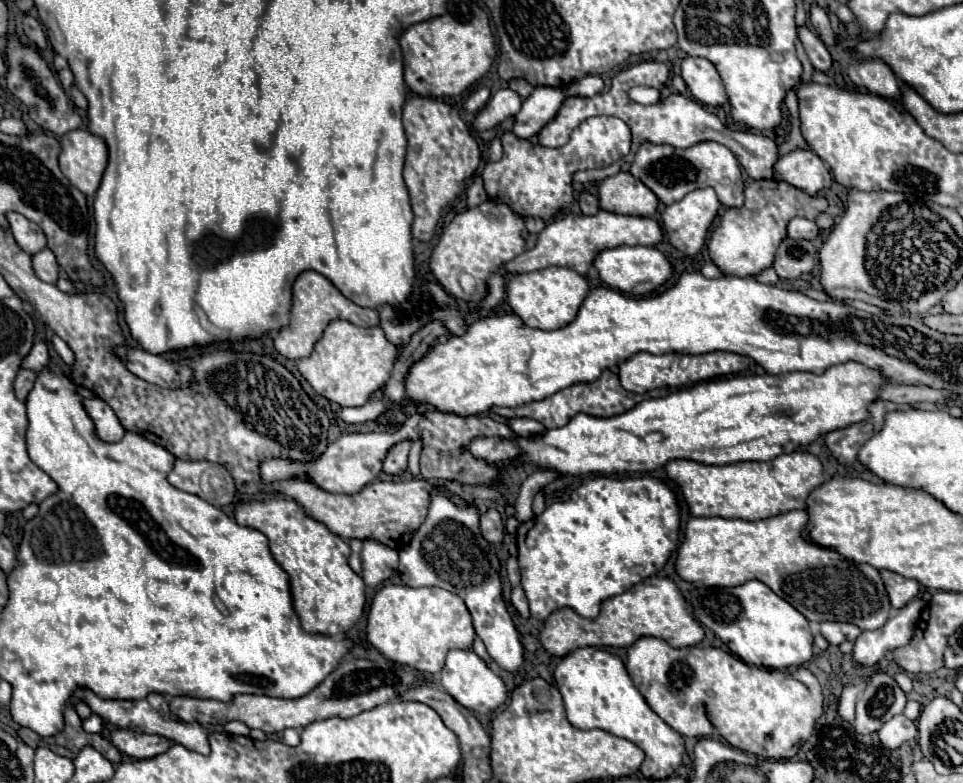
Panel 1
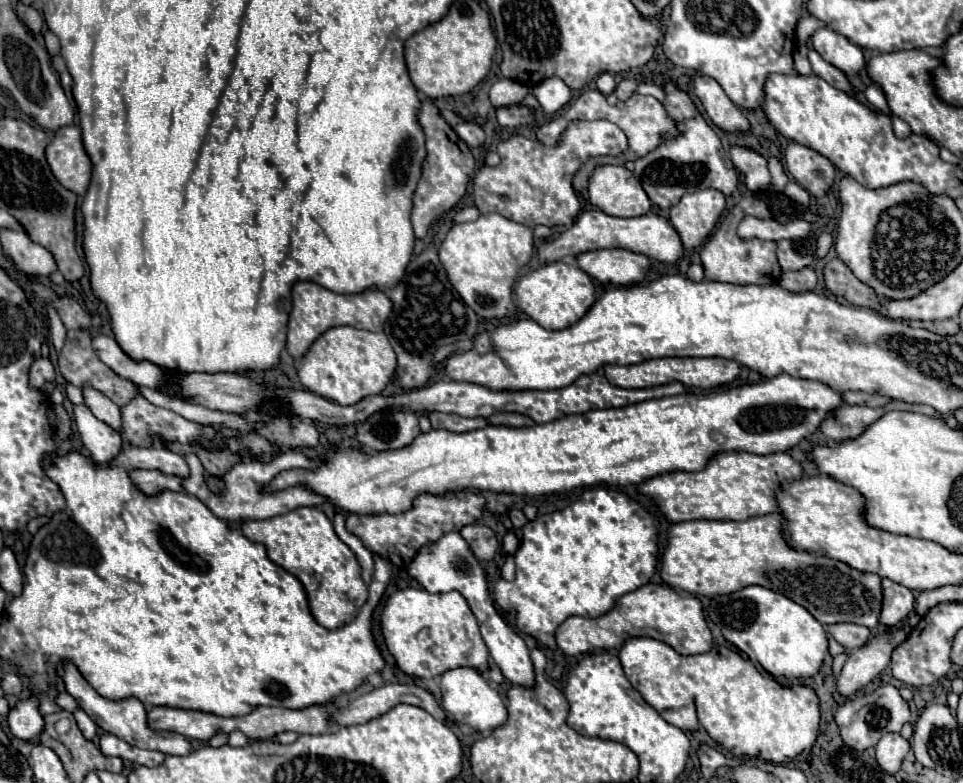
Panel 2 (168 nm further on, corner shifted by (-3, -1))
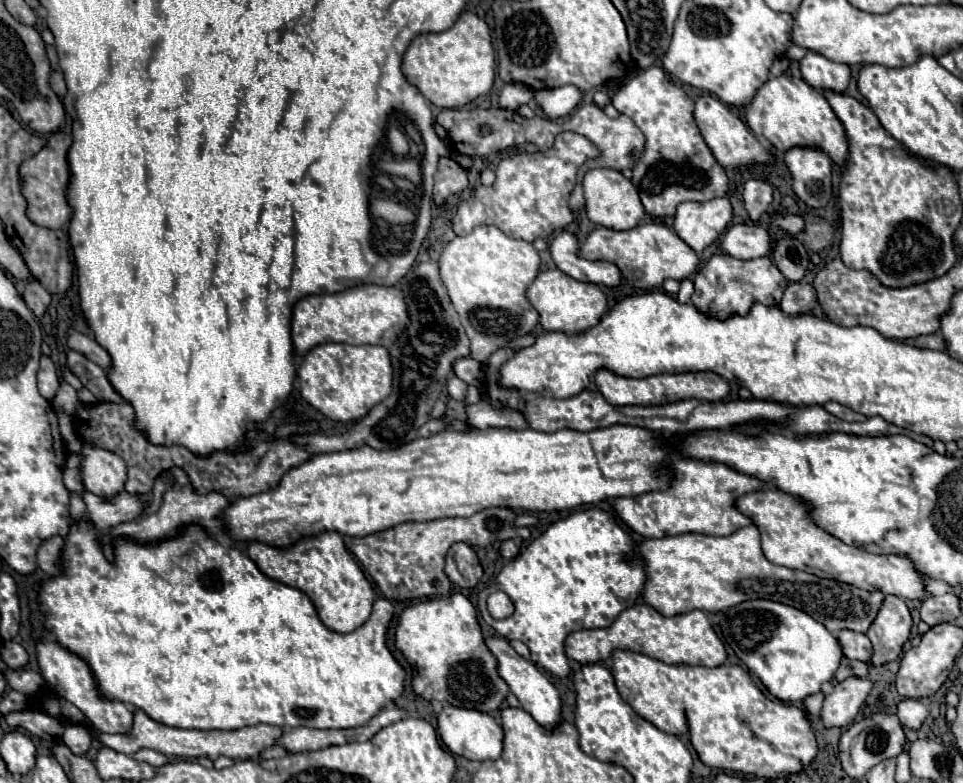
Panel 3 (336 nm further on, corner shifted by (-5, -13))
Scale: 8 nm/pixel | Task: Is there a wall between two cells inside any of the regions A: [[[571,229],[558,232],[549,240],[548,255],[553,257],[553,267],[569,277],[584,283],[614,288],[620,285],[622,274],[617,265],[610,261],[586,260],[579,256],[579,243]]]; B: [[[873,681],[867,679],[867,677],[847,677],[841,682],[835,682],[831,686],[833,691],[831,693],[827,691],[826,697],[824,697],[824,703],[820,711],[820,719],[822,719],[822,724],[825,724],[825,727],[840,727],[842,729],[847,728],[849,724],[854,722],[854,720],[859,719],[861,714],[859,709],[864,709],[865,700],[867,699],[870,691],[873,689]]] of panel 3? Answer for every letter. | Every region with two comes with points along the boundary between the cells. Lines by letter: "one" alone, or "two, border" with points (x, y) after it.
A: one
B: one

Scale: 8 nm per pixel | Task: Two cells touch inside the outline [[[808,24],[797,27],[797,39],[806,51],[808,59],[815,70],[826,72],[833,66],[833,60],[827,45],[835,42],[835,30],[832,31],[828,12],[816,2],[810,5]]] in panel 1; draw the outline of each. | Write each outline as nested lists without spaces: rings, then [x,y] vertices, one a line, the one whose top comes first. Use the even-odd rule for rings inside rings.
[[[816,2],[811,3],[809,12],[808,24],[810,24],[810,27],[817,32],[824,44],[832,45],[835,42],[834,36],[836,34],[835,30],[832,31],[832,26],[830,26],[830,19],[833,20],[832,16],[829,16],[828,12],[822,6],[818,6]]]
[[[810,24],[797,27],[797,39],[806,51],[808,59],[815,70],[826,72],[833,66],[833,60],[828,52],[827,45],[820,39],[817,32],[813,31]]]

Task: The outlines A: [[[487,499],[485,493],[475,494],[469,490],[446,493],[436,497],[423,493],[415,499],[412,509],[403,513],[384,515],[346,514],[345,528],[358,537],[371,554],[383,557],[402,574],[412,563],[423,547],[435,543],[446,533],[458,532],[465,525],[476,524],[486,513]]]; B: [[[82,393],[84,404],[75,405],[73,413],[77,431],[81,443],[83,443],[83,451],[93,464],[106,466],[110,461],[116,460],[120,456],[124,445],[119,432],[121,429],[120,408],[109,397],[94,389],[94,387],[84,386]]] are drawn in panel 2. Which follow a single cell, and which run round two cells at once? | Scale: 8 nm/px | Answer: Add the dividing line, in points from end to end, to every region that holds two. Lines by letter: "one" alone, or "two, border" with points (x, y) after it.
A: one
B: two, border (83, 404), (100, 420), (118, 431)

